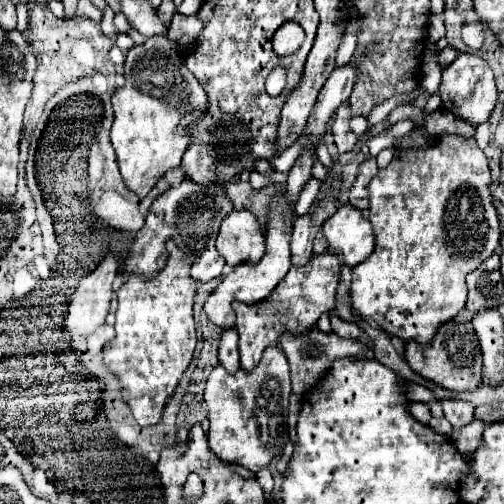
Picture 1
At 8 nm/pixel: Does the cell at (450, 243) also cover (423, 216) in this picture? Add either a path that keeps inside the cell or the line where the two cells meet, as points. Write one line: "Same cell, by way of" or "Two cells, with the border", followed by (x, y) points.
Same cell, by way of (438, 224)

